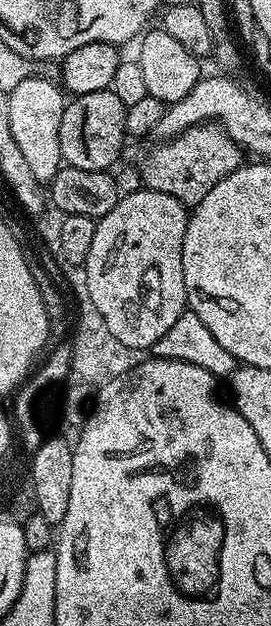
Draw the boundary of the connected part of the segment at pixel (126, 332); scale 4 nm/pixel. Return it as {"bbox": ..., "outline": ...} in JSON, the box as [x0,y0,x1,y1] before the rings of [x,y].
{"bbox":[83,187,189,350],"outline":[[[141,187],[140,192],[121,195],[120,201],[110,210],[110,214],[96,221],[94,243],[90,245],[90,254],[86,254],[83,264],[86,272],[86,286],[89,300],[98,308],[102,321],[122,342],[125,350],[144,348],[150,350],[174,322],[188,308],[186,282],[182,270],[182,242],[186,238],[186,226],[189,209],[178,198],[170,194],[155,192]]]}

